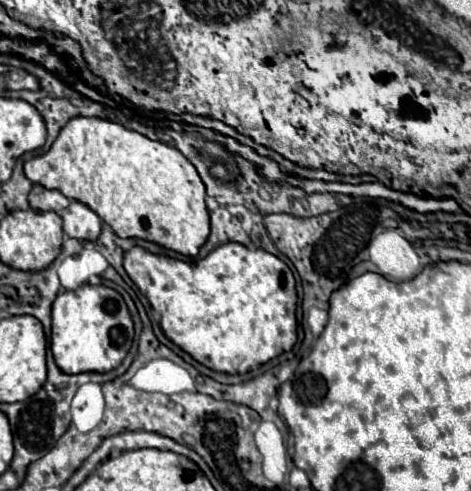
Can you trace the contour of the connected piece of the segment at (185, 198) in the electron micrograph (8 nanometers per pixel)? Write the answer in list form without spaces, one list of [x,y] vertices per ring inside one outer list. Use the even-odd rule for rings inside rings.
[[[71,118],[45,154],[25,162],[27,178],[87,204],[121,238],[143,238],[197,256],[209,234],[205,186],[193,164],[171,146],[103,118]]]

